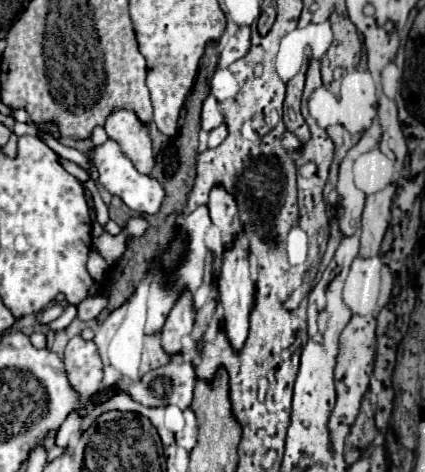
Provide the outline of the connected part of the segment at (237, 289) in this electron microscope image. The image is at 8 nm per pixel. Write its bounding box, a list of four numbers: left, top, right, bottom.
[217,238,255,354]

